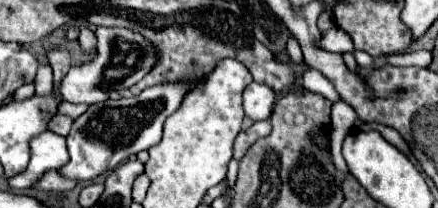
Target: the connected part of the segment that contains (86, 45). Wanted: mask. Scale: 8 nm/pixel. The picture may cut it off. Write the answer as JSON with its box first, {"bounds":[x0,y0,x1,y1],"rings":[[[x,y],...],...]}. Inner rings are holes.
{"bounds":[79,27,97,53],"rings":[[[81,27],[79,43],[81,43],[81,49],[87,51],[87,53],[95,53],[95,49],[97,49],[97,39],[95,39],[95,33],[91,29]]]}

